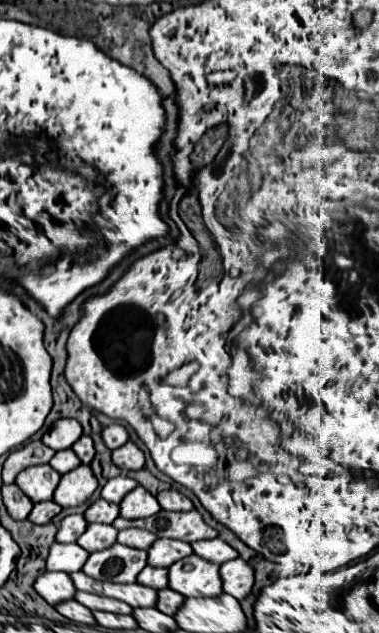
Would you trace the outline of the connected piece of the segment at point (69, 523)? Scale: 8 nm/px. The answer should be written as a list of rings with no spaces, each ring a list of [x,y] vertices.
[[[67,515],[61,521],[61,527],[55,535],[57,543],[73,543],[77,541],[77,537],[87,529],[87,521],[83,519],[83,515]]]

